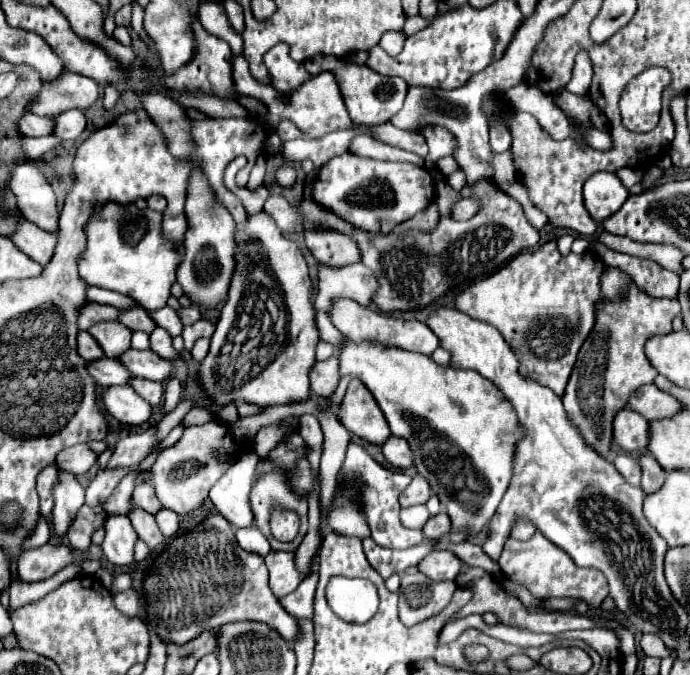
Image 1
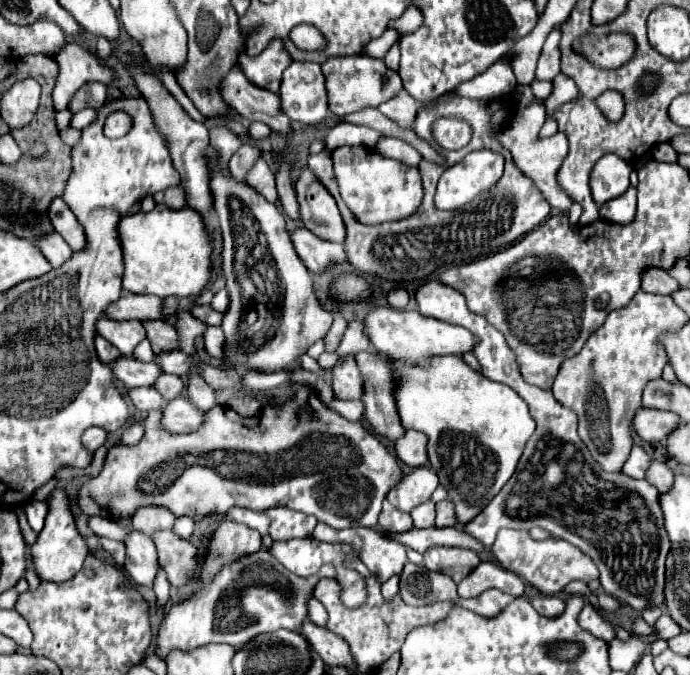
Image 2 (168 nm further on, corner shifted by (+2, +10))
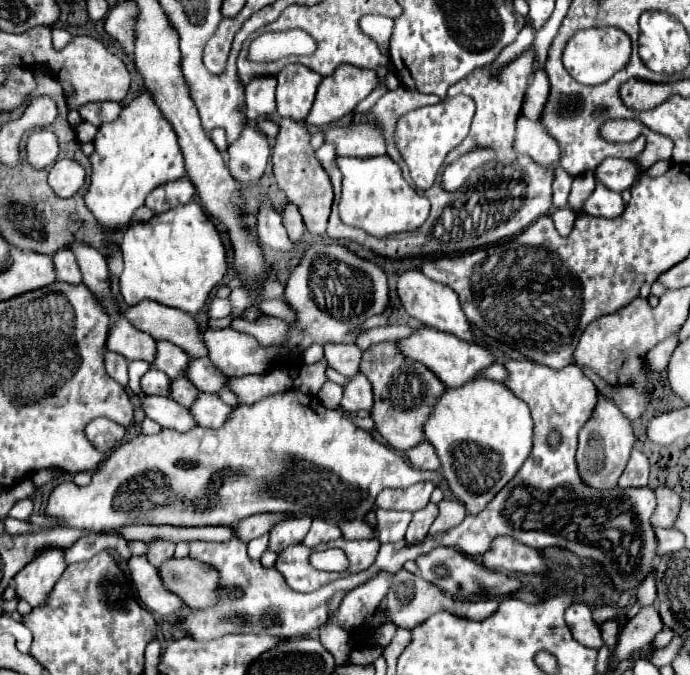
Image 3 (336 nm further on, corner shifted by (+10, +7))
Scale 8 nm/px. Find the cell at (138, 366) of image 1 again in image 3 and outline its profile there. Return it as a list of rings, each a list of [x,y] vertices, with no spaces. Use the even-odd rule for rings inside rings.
[[[205,357],[205,359],[191,359],[187,379],[205,393],[217,393],[227,387],[227,375],[217,371],[217,367]]]

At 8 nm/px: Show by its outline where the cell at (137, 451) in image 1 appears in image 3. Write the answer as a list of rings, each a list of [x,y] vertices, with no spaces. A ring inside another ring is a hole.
[[[201,393],[201,399],[197,399],[197,403],[193,403],[191,411],[201,427],[213,427],[215,429],[215,427],[221,427],[229,419],[233,407],[223,403],[217,395]]]

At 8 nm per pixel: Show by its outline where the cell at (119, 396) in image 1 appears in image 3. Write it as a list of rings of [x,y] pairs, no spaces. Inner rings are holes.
[[[149,395],[149,397],[141,399],[141,407],[145,409],[145,415],[149,419],[157,421],[161,427],[175,429],[175,431],[181,431],[181,433],[197,427],[197,421],[193,419],[191,411],[187,407],[179,405],[177,401],[169,399],[169,397]]]

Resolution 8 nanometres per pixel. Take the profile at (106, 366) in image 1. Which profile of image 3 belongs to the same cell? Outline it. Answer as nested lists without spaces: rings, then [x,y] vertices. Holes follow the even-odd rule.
[[[149,369],[143,379],[141,379],[141,387],[147,395],[163,395],[163,397],[169,397],[169,391],[171,391],[171,379],[163,373],[163,371],[157,371],[157,369]]]

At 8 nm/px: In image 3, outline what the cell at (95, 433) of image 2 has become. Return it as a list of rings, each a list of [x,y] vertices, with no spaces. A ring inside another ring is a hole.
[[[97,417],[89,423],[89,427],[85,429],[87,437],[91,443],[95,443],[95,447],[99,451],[107,451],[111,453],[115,449],[115,445],[125,437],[127,429],[119,423],[115,423],[113,419],[107,417]]]

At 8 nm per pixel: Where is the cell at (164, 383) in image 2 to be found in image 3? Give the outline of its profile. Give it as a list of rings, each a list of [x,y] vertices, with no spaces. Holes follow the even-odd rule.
[[[175,379],[173,381],[171,399],[177,399],[177,403],[181,403],[185,407],[191,407],[193,401],[197,399],[197,395],[199,395],[199,389],[193,383],[189,383],[189,379]]]

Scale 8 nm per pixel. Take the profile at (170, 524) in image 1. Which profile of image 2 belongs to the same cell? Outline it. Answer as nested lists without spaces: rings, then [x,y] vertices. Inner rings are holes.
[[[189,516],[175,518],[173,532],[177,532],[181,538],[189,538],[193,534],[193,518],[189,518]]]

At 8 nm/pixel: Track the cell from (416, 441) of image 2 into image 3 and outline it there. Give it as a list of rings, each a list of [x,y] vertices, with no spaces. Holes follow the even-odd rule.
[[[419,443],[417,447],[413,447],[413,451],[405,451],[409,463],[417,469],[429,469],[429,471],[437,471],[441,467],[441,461],[437,457],[437,451],[431,443]]]

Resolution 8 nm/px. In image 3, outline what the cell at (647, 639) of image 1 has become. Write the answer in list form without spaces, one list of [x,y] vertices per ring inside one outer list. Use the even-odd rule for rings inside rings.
[[[653,571],[649,579],[645,579],[645,583],[639,585],[637,599],[641,601],[641,607],[647,607],[647,605],[653,605],[655,597],[657,597],[657,587],[655,587],[655,571]]]

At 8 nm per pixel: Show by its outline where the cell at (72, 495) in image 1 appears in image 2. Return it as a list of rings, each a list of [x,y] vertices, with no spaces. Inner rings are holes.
[[[55,490],[51,494],[51,498],[47,500],[49,504],[49,512],[45,518],[45,528],[39,534],[37,544],[31,548],[31,556],[33,556],[33,566],[39,574],[41,580],[53,580],[53,582],[63,582],[69,580],[71,576],[75,576],[85,558],[87,558],[87,544],[83,540],[83,536],[77,532],[75,526],[75,518],[71,512],[71,504],[73,498],[69,496],[67,490]]]

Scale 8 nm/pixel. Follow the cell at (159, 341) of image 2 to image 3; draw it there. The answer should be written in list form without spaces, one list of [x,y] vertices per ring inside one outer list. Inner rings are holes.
[[[167,341],[157,343],[157,363],[153,363],[153,367],[167,373],[169,379],[185,377],[189,361],[191,357],[185,351],[181,351],[181,347]]]

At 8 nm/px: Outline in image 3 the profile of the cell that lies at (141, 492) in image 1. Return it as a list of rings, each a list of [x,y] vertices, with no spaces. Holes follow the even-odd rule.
[[[153,541],[149,543],[149,563],[153,563],[155,567],[161,567],[161,563],[165,563],[167,559],[171,559],[175,555],[175,545],[173,543],[165,543],[165,541]]]

